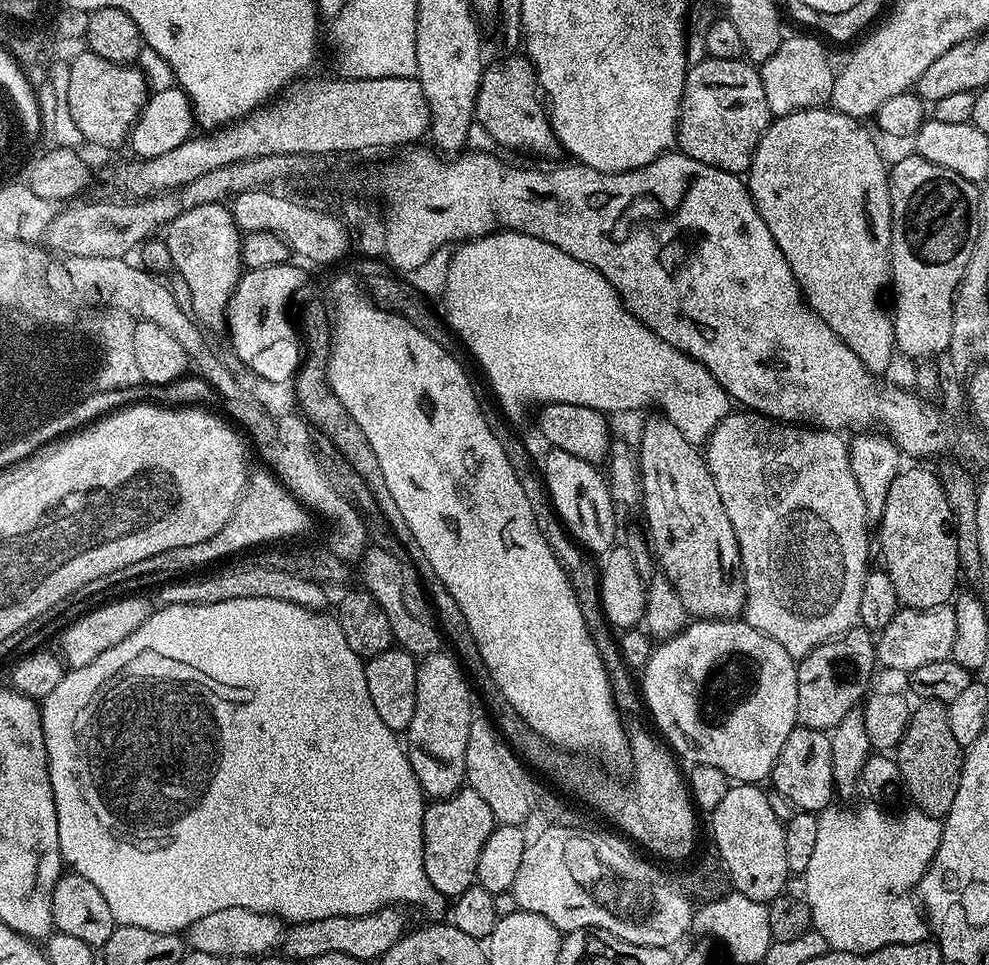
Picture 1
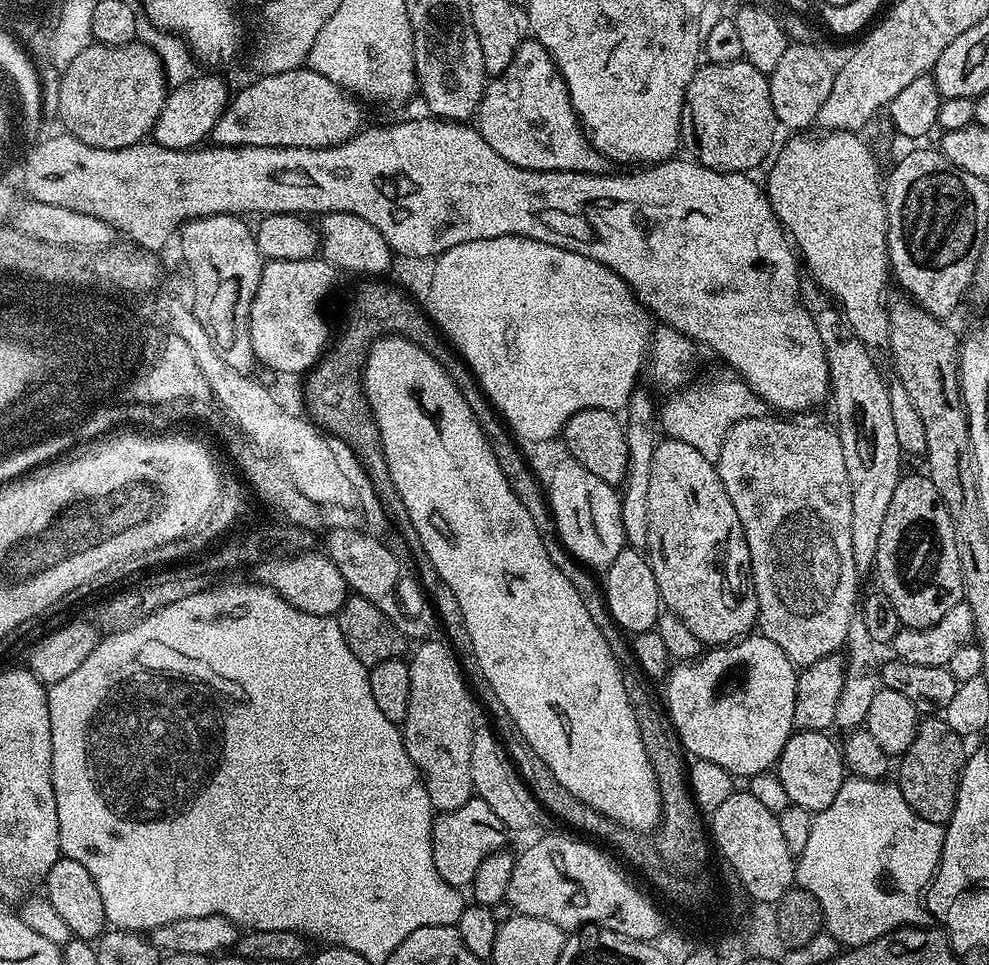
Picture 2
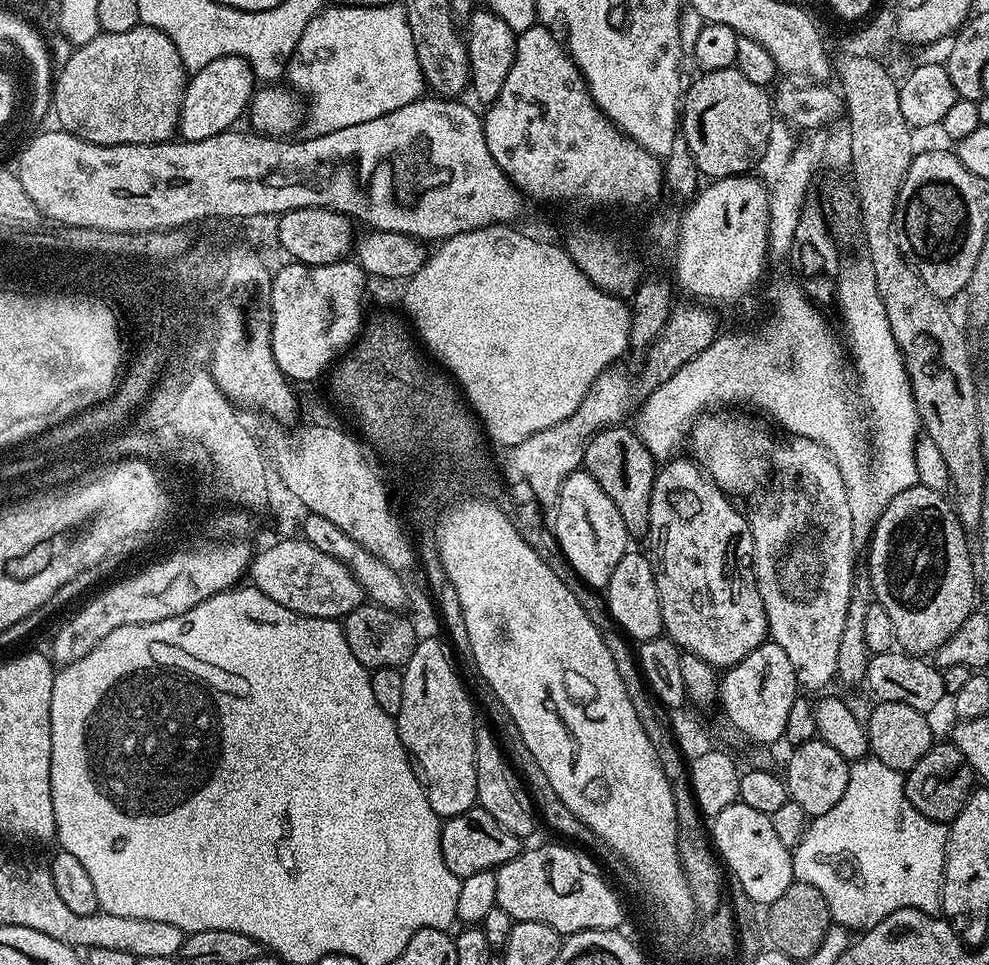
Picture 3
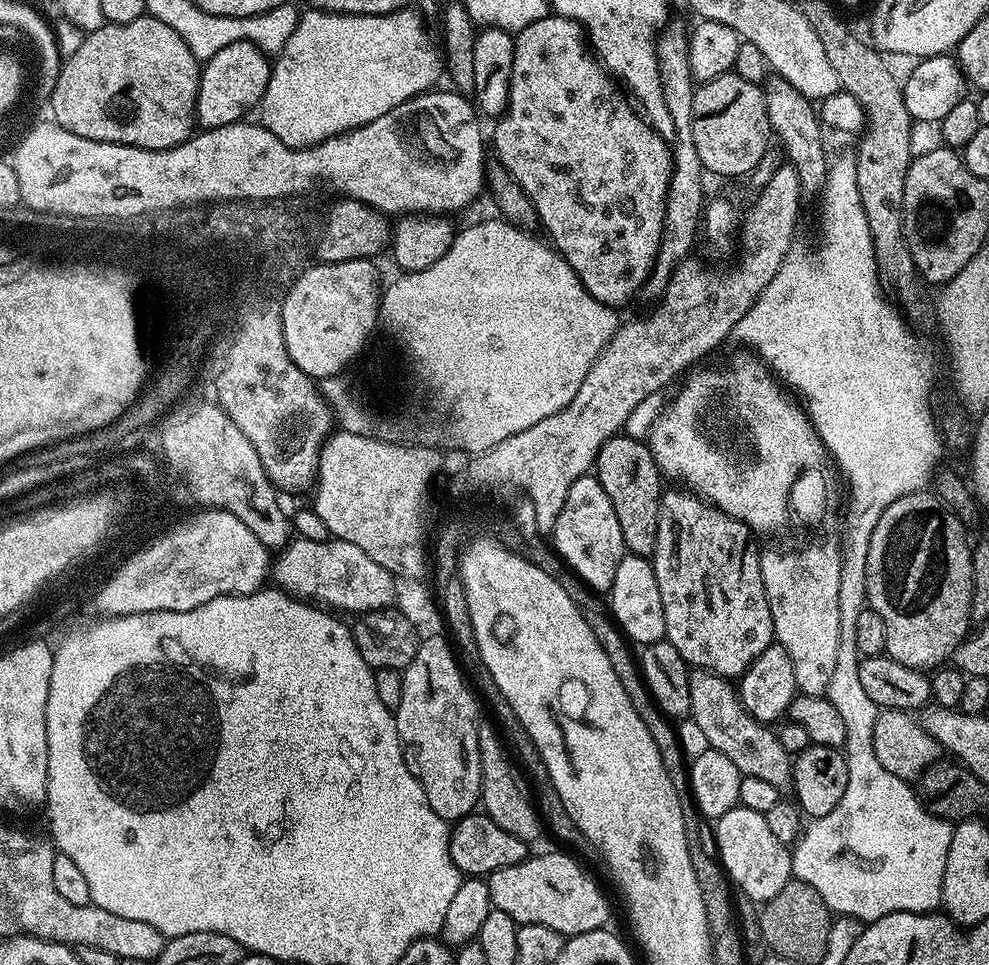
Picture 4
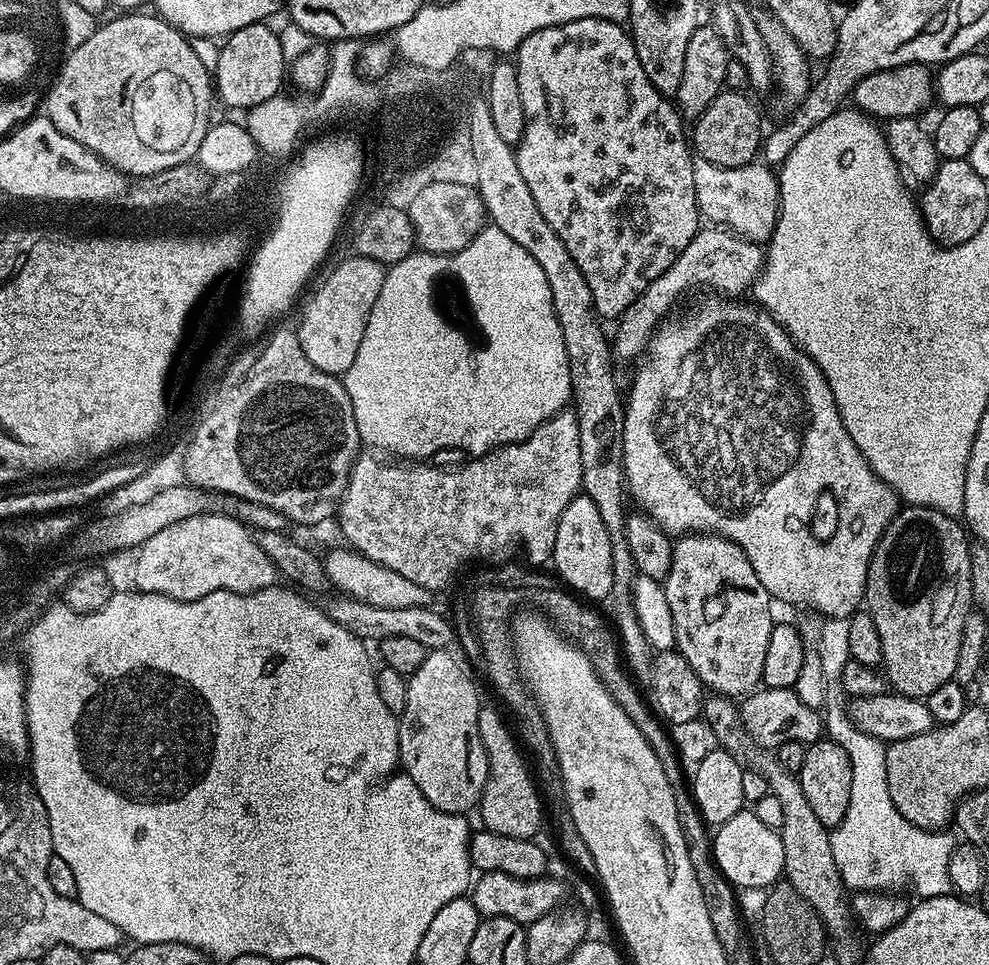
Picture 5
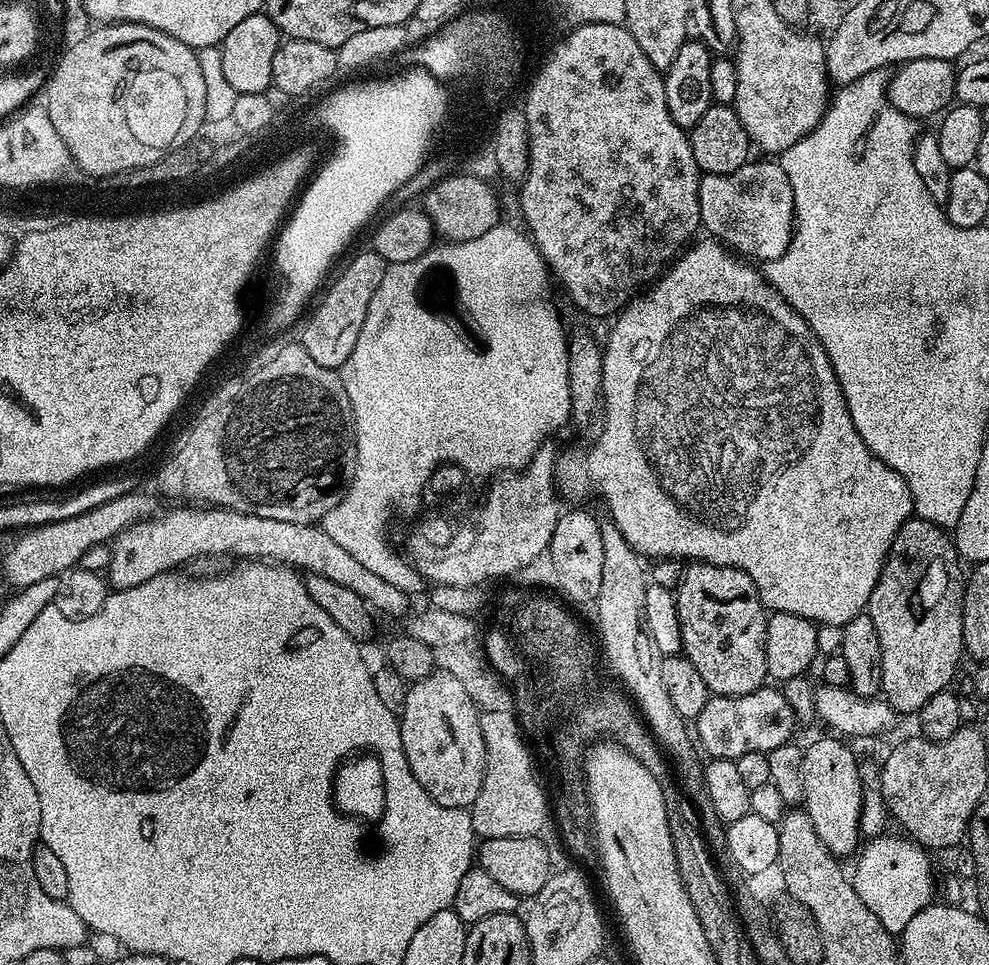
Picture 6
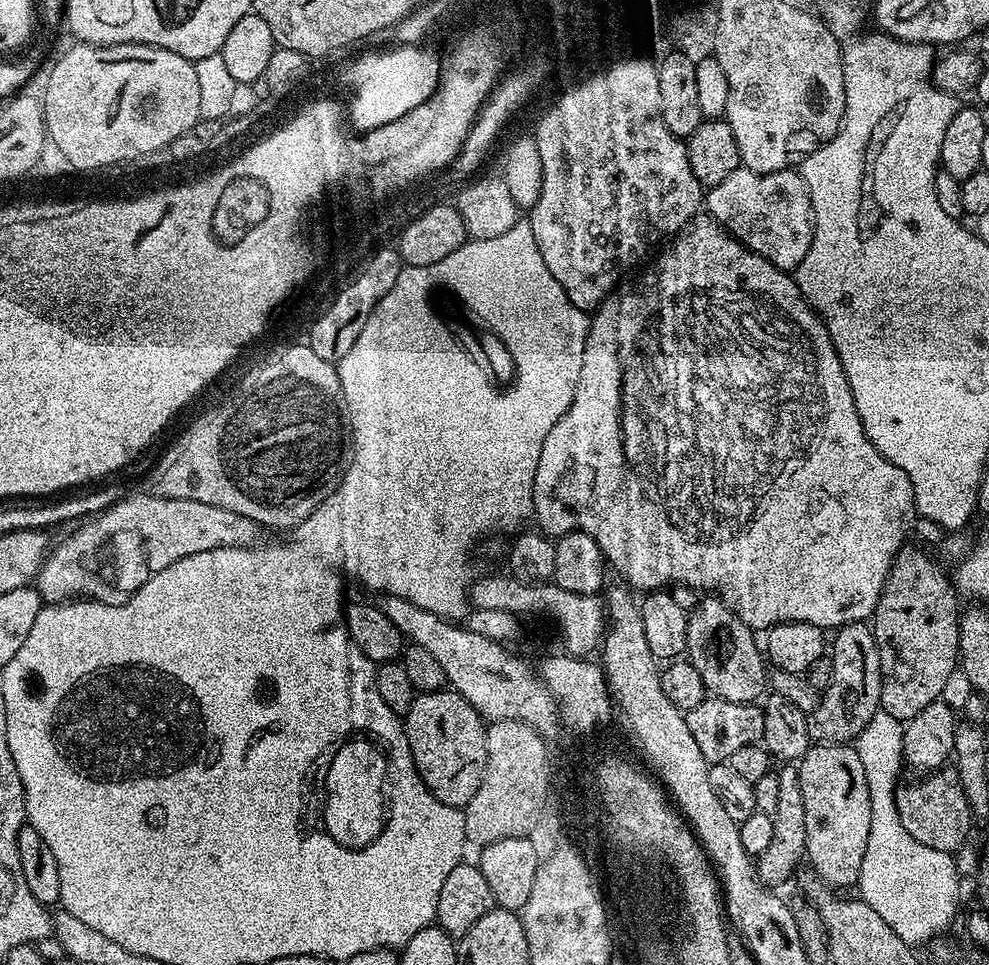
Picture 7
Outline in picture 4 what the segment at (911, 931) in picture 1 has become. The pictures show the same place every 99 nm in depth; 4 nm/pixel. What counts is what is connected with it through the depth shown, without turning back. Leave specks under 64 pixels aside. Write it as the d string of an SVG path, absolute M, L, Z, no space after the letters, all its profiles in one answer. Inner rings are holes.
M839 568L840 569L840 589L838 590L838 630L840 631L840 641L838 642L836 660L834 665L834 674L830 677L830 686L826 693L826 698L834 706L834 710L838 710L838 718L842 720L842 730L844 731L844 742L842 751L846 758L846 770L848 777L846 778L846 794L842 794L842 802L838 802L838 806L834 806L834 810L830 810L830 814L825 816L817 816L811 821L812 826L808 830L808 838L801 839L795 845L792 852L792 875L797 880L806 882L810 886L814 886L814 890L818 890L818 894L822 894L822 902L826 902L829 912L842 916L853 916L861 922L871 922L882 918L886 914L894 914L895 912L931 912L941 907L941 896L943 894L943 875L946 874L946 858L947 850L950 848L952 841L953 825L944 817L928 812L920 805L915 794L912 793L913 788L907 781L902 780L890 774L890 770L886 770L886 766L882 766L882 762L878 762L878 754L874 752L874 722L876 721L876 713L878 711L876 704L870 702L870 698L866 695L866 690L858 683L858 666L861 662L860 651L854 642L854 629L858 622L858 614L862 614L862 610L866 606L866 586L864 579L866 578L866 570L864 568Z

